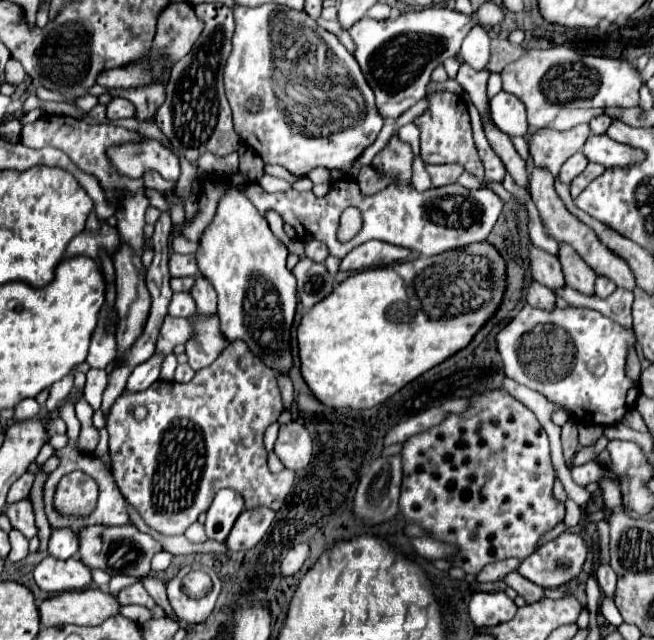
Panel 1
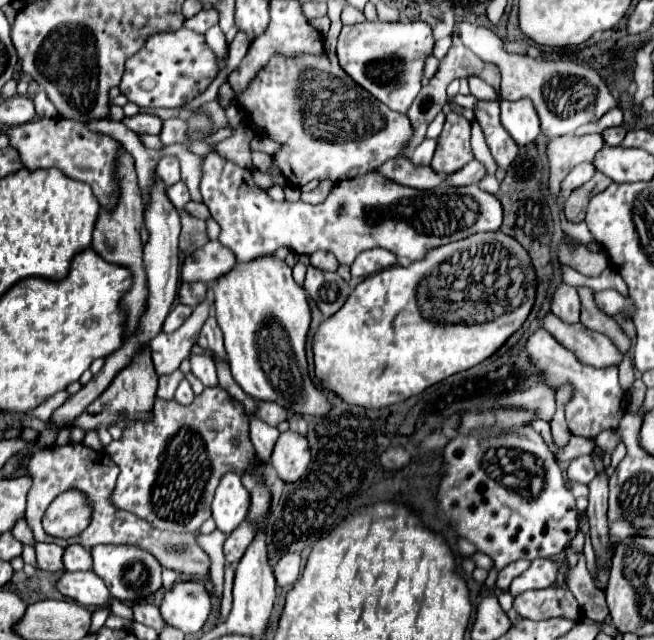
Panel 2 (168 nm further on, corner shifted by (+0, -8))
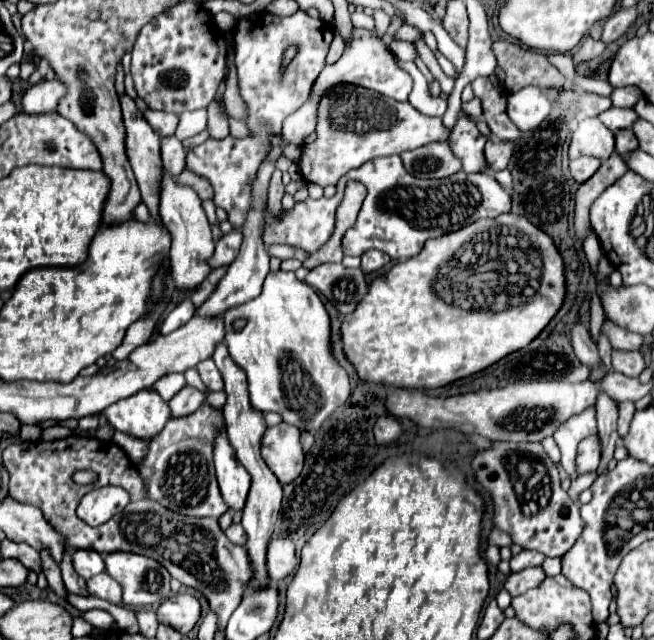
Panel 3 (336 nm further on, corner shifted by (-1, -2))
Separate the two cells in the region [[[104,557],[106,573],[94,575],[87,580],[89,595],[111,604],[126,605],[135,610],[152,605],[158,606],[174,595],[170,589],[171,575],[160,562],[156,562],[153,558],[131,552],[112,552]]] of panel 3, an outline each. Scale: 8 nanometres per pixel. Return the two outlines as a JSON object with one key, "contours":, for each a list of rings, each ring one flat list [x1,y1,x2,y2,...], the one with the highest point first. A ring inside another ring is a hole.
{"contours":[[[112,552,105,557,106,573,110,574,123,588,123,605,135,610,158,606,174,594,170,589,171,575,168,570,153,558,131,552]],[[103,573,94,575,87,580,87,591,89,595,98,597,102,601,111,602,111,604,123,605,123,588,110,574]]]}

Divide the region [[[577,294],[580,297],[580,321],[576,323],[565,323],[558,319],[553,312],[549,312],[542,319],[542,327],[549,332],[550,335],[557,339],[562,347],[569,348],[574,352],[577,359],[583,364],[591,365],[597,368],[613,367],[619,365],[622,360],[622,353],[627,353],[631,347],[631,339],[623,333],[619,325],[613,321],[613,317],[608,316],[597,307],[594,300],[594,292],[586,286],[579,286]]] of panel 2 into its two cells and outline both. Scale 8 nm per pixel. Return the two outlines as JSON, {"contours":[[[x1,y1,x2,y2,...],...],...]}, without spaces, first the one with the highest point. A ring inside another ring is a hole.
{"contours":[[[579,286,577,294,580,297,580,322,589,330,605,334,614,343,620,353,627,353,631,347,631,339,623,333,619,325,597,307,594,300,594,292,586,286]],[[549,312,542,319,542,327,553,335,562,347,574,352,583,364,604,368,619,365,622,360,622,353,616,349,609,337,587,329,580,321,565,323,553,312]]]}

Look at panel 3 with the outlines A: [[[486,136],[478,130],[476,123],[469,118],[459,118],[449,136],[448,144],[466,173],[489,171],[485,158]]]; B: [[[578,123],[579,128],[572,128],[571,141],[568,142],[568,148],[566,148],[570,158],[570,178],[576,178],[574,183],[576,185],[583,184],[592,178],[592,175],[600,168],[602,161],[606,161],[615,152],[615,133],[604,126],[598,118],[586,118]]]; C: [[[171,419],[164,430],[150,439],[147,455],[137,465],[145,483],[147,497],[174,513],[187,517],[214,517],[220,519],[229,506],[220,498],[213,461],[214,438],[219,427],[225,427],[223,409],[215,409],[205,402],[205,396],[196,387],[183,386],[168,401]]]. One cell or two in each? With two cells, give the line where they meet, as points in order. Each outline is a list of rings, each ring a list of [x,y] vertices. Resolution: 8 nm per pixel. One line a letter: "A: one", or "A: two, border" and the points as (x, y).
A: one
B: two, border (570, 160), (580, 154), (588, 154), (596, 156), (601, 161)
C: two, border (205, 402), (192, 413), (182, 417), (171, 418)

